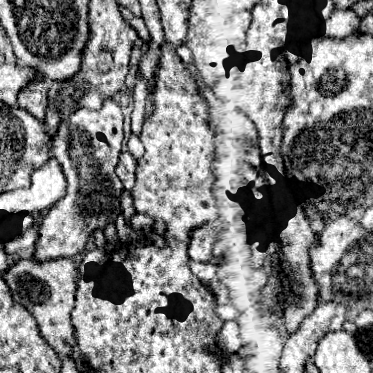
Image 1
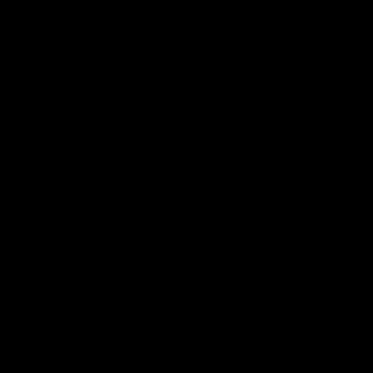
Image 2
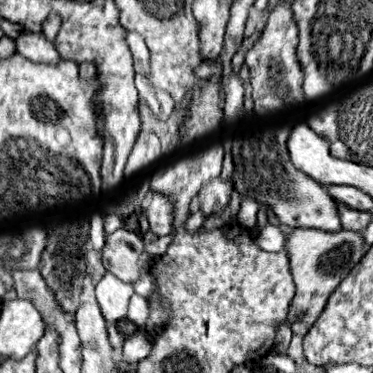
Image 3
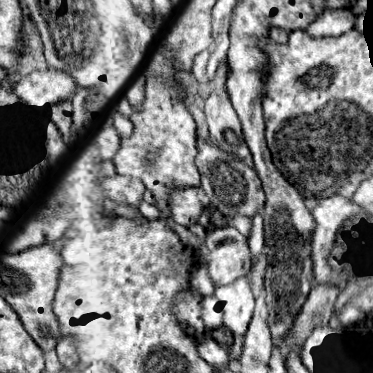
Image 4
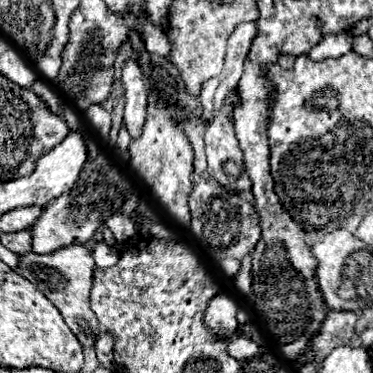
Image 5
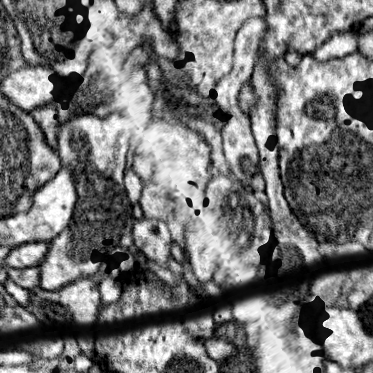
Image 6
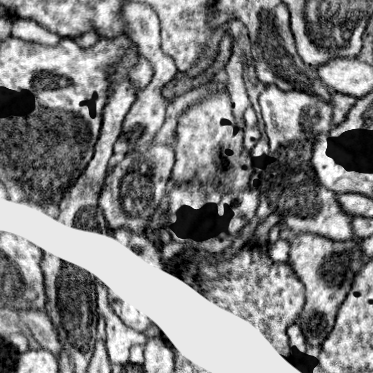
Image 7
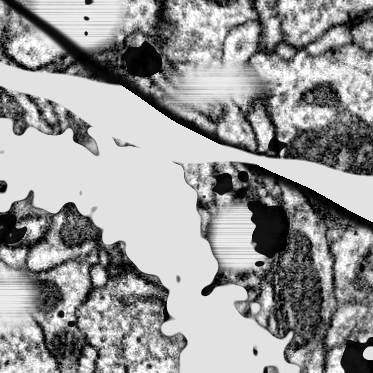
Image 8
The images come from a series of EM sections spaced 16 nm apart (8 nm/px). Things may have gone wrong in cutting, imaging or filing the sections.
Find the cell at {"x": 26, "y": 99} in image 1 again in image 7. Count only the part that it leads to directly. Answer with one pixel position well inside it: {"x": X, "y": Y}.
{"x": 341, "y": 102}

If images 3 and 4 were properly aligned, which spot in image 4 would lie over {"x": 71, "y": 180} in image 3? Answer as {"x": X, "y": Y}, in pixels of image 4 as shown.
{"x": 294, "y": 134}

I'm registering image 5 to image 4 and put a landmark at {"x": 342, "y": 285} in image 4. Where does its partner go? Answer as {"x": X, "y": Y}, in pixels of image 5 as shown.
{"x": 359, "y": 312}

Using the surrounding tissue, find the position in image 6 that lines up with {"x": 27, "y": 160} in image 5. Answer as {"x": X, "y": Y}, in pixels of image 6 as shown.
{"x": 24, "y": 195}

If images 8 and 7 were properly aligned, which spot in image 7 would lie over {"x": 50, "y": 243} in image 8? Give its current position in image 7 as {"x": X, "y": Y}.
{"x": 332, "y": 215}

